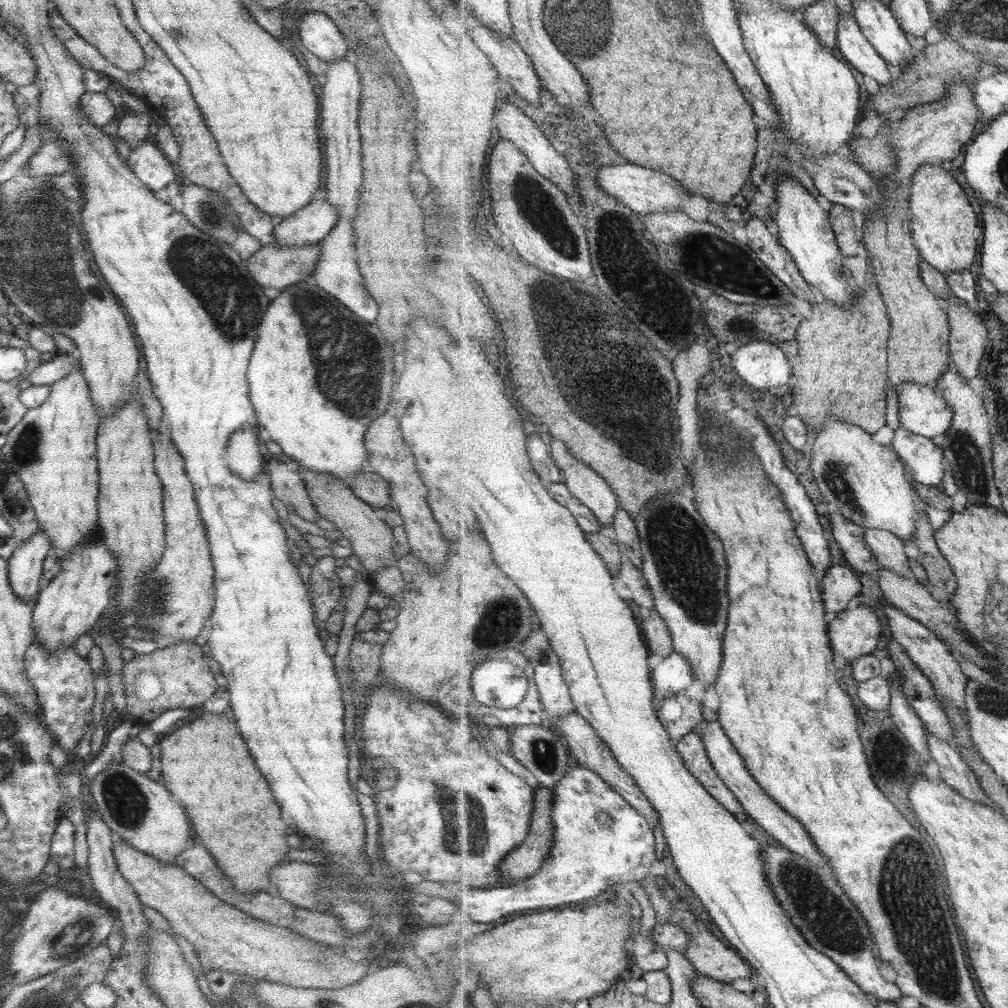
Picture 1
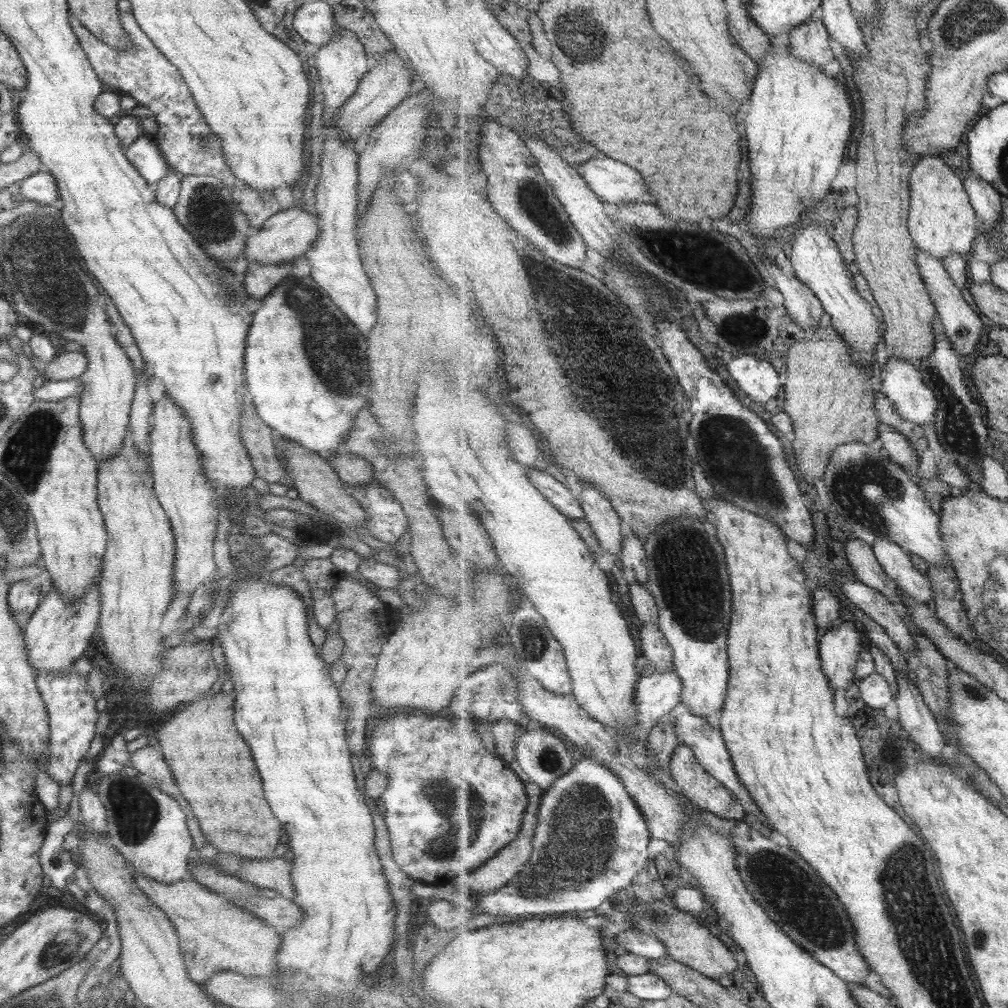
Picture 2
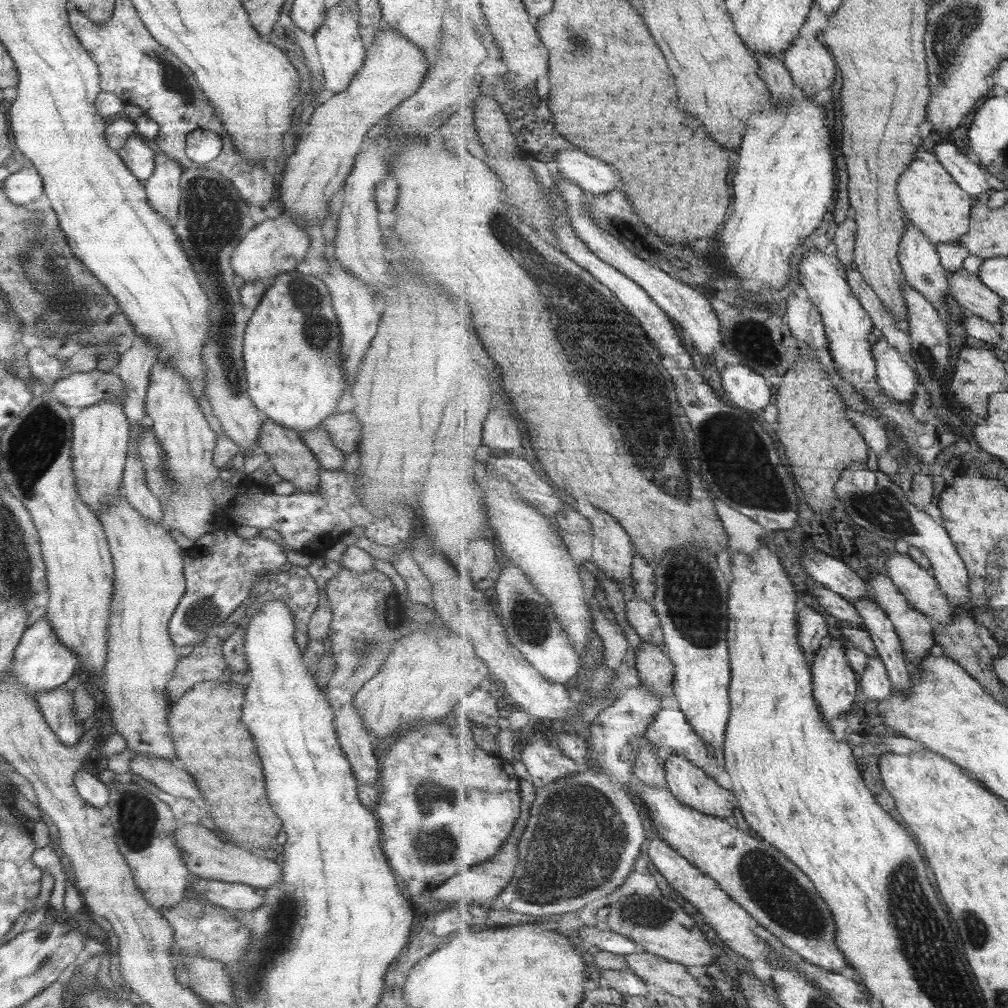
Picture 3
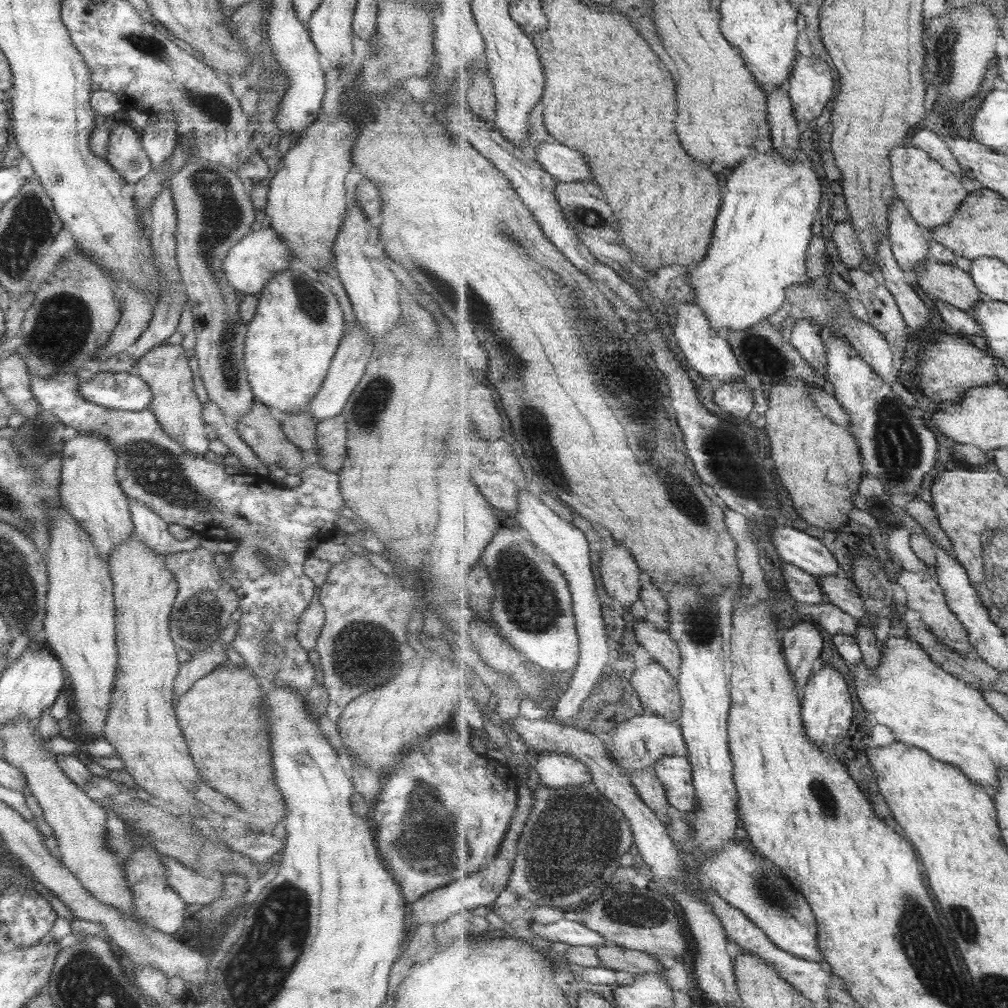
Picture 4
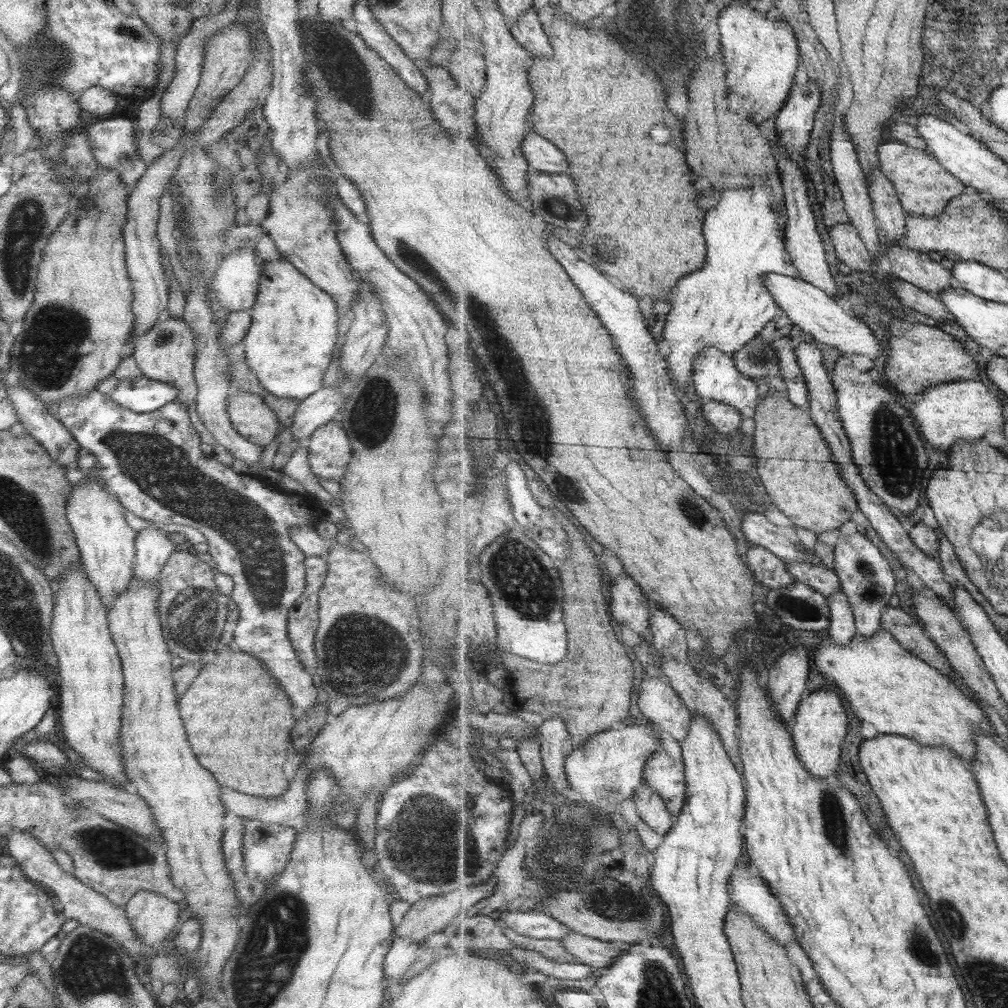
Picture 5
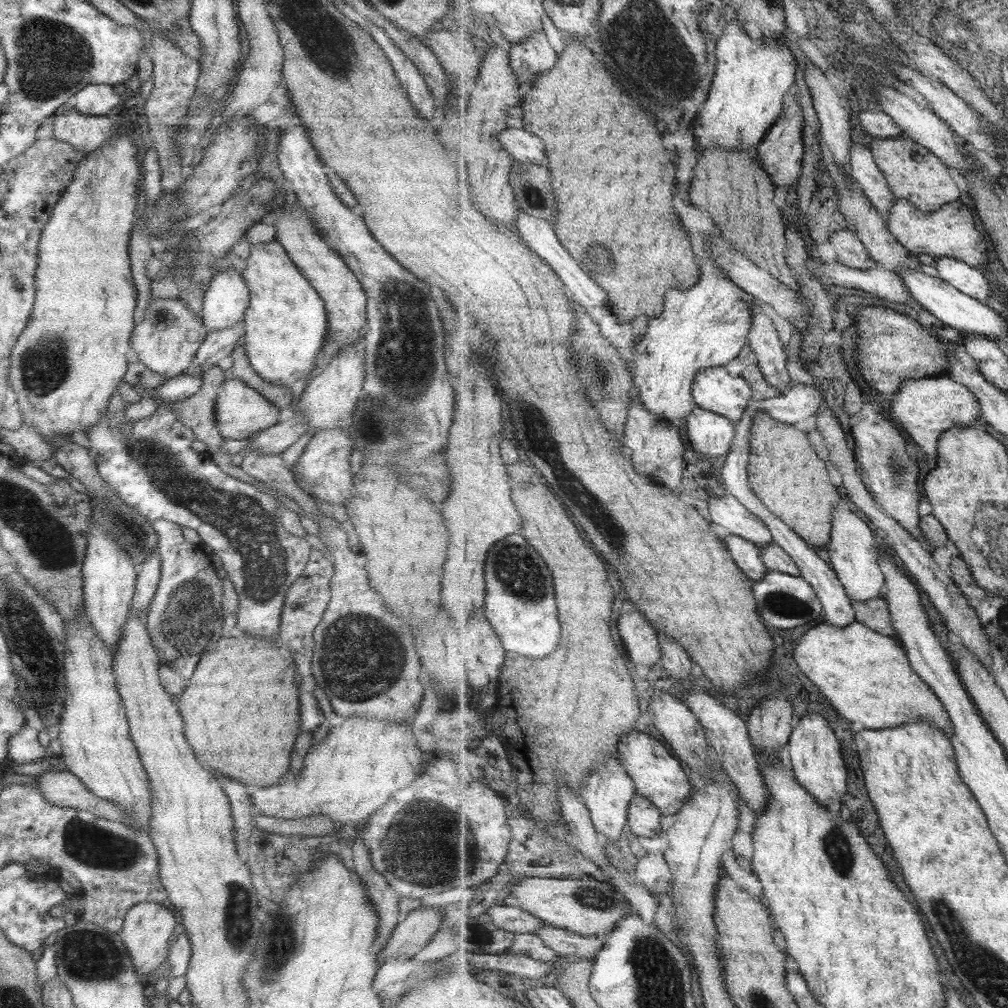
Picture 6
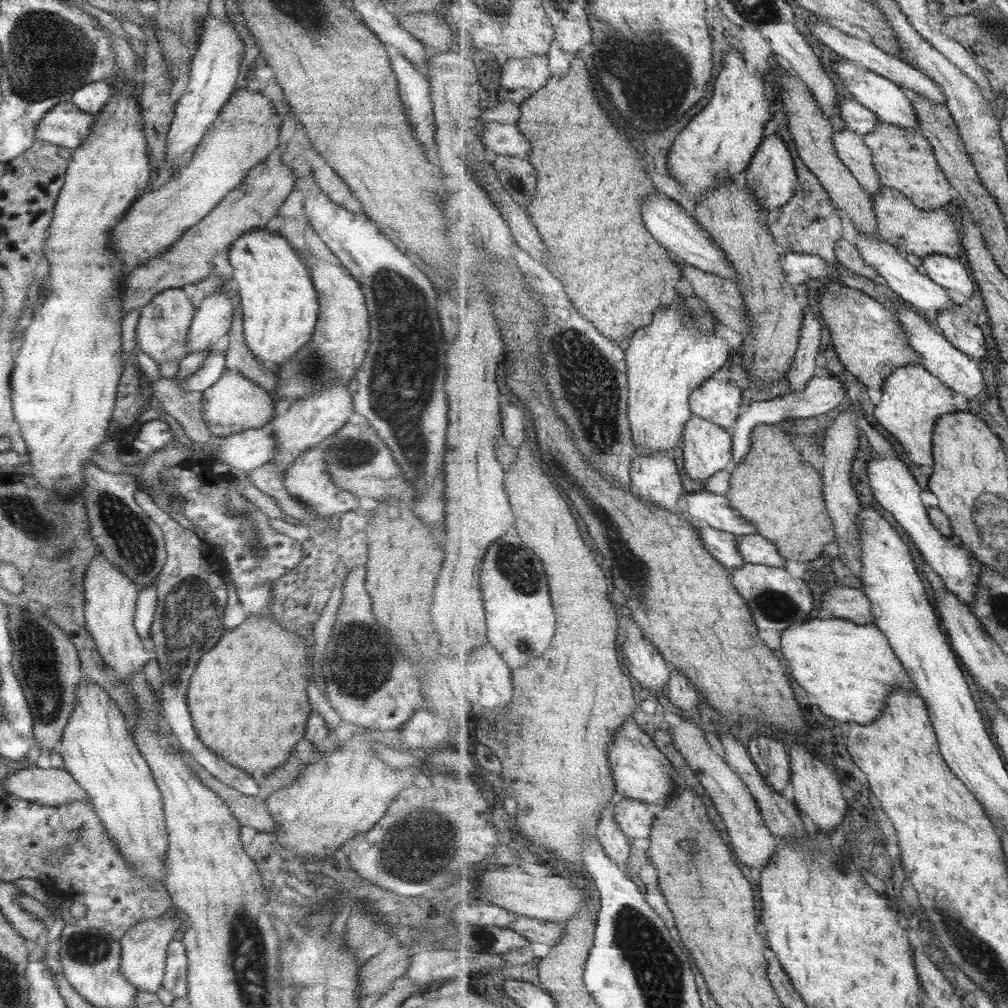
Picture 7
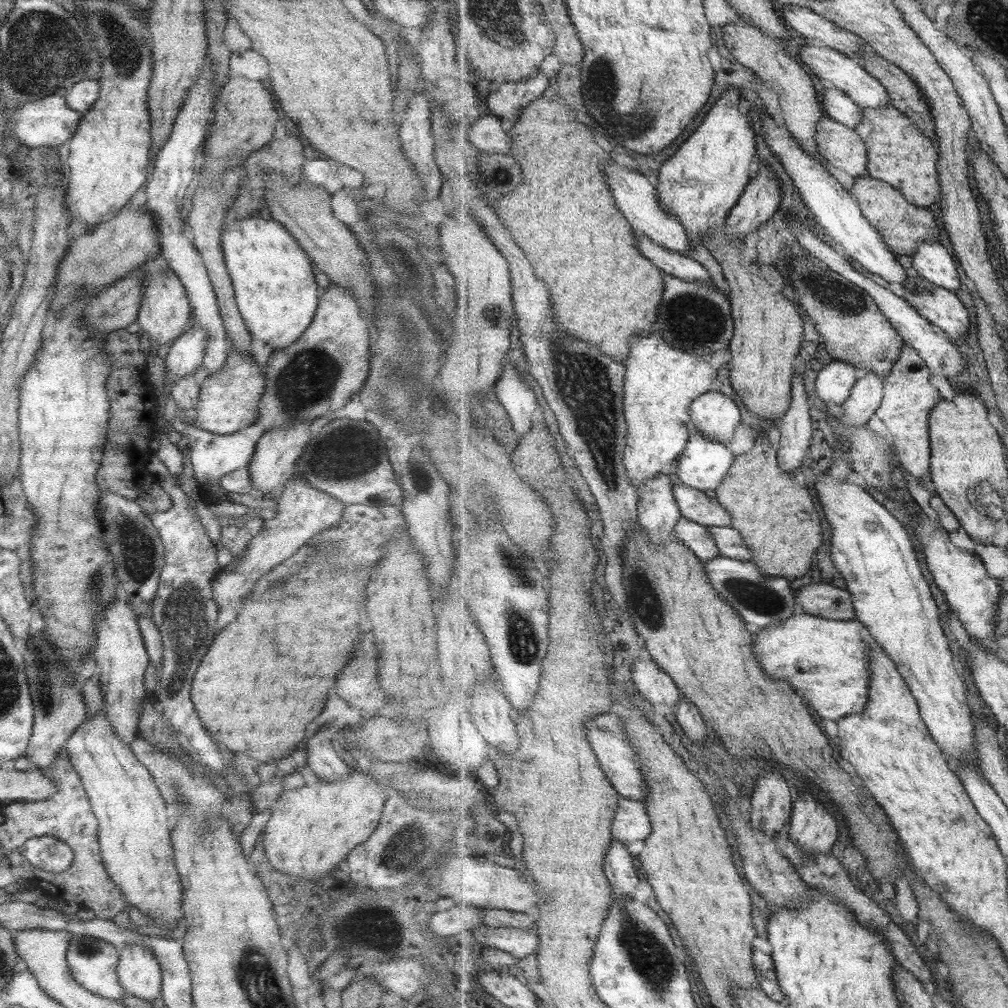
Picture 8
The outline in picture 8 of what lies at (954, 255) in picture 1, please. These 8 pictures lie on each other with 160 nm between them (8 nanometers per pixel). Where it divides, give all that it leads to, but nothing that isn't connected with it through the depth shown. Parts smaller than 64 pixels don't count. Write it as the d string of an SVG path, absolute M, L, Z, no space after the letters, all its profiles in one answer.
M896 106L863 109L863 120L854 128L868 148L870 176L902 191L905 198L920 207L938 202L942 193L938 173L938 146L927 138L915 121Z

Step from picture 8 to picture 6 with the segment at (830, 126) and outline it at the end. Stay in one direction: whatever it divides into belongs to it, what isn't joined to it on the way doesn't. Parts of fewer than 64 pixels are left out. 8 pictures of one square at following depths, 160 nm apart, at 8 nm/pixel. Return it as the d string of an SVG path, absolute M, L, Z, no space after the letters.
M855 142L850 155L851 176L860 184L875 208L878 208L879 212L888 218L897 198L891 190L890 183L887 182L886 175L876 162L872 150L870 147Z

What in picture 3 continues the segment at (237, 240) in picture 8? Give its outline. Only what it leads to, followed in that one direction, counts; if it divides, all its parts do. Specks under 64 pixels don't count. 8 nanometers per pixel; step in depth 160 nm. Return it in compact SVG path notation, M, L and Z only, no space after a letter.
M296 270L278 274L262 293L242 336L242 367L248 397L265 418L296 433L318 428L322 420L341 409L345 401L337 324L331 310L331 297L323 285L323 281Z

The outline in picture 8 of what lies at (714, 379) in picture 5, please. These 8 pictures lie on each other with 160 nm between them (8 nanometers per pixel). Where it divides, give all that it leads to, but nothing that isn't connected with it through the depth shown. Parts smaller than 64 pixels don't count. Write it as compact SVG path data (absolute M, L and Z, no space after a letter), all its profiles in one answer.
M709 391L693 401L690 415L694 430L701 430L711 442L728 446L742 421L743 408L720 391Z

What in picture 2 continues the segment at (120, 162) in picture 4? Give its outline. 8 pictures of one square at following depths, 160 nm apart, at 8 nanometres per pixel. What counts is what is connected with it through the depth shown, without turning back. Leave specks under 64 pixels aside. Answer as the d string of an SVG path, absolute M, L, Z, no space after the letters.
M143 134L124 149L124 155L147 184L156 183L170 170L157 146L149 142Z

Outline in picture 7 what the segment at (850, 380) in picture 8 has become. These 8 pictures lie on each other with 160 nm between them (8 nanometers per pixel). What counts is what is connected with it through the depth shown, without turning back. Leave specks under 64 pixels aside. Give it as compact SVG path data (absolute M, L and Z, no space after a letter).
M825 375L824 377L813 377L800 392L790 392L786 396L778 396L773 400L761 400L749 404L743 410L738 418L737 424L731 430L734 439L734 463L733 466L739 464L751 450L752 435L759 425L773 425L781 420L794 420L797 418L811 418L812 416L821 416L827 414L831 410L835 410L837 406L841 406L847 398L847 389L844 382L837 375Z

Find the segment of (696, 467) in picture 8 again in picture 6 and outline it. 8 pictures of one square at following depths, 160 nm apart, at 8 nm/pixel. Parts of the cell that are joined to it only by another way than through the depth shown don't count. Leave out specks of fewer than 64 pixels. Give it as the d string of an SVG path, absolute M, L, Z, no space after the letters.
M699 406L686 418L686 435L692 449L702 456L723 456L732 449L736 423Z

